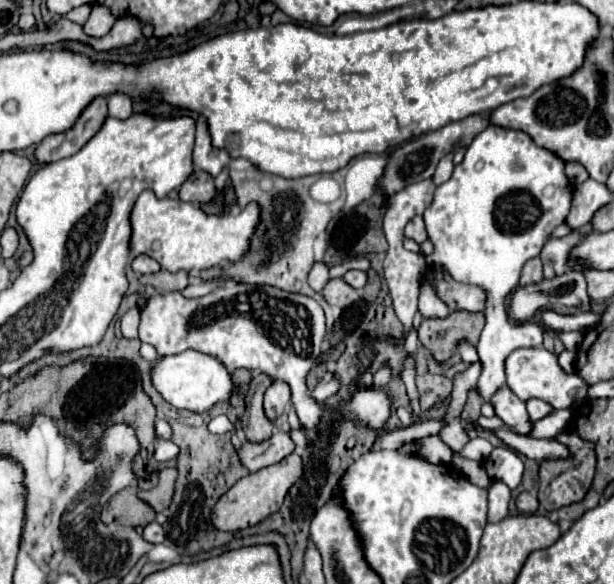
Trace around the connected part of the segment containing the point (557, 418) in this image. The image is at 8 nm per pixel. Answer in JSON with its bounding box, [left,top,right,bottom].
[526,410,572,438]

